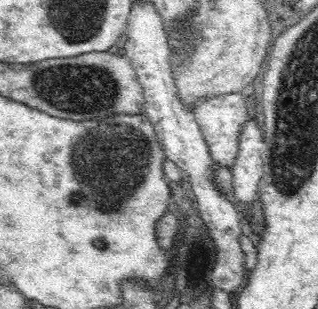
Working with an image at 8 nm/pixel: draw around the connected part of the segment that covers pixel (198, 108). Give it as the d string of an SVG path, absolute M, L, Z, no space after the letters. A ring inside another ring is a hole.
M229 93L195 103L192 115L197 120L197 124L201 126L201 131L205 136L206 143L209 144L209 153L214 163L221 164L221 167L231 167L237 159L240 133L250 114L249 109L247 109L247 101L249 101L248 94Z

